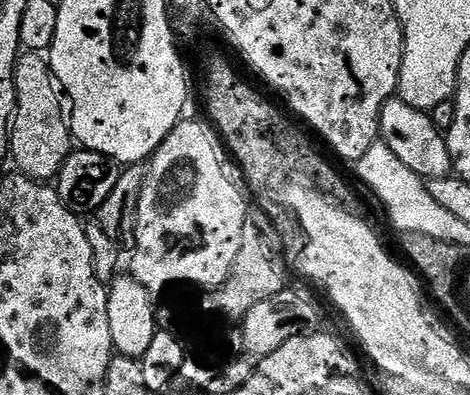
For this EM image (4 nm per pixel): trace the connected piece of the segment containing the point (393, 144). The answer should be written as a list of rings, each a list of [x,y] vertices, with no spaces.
[[[398,96],[389,98],[380,113],[379,141],[405,166],[409,175],[425,180],[446,178],[453,173],[448,139],[436,129],[431,113],[406,104]]]

